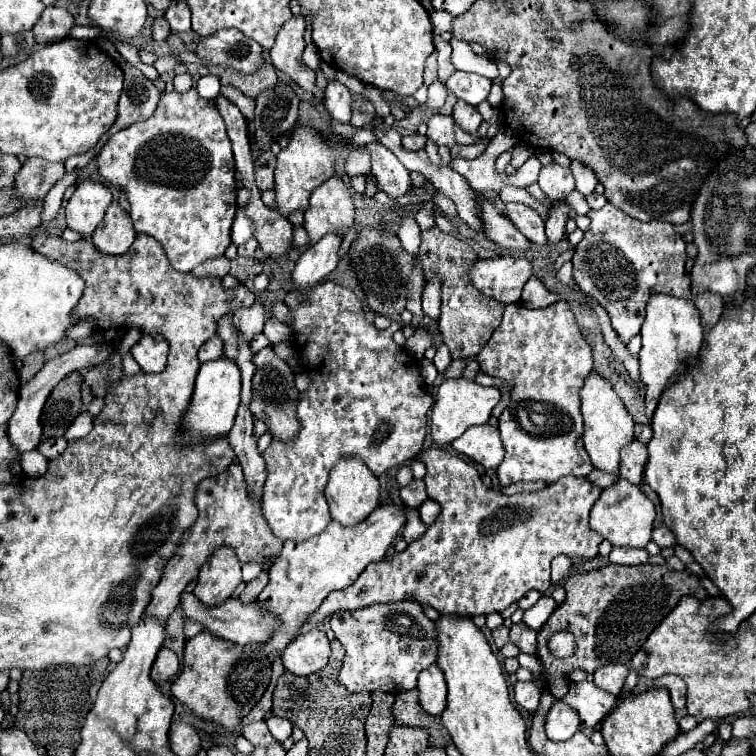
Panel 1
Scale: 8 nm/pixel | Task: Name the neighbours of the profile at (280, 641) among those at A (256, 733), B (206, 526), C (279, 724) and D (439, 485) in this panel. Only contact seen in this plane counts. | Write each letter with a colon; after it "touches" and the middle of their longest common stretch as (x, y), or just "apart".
A: apart
B: touches (279, 552)
C: apart
D: touches (342, 588)

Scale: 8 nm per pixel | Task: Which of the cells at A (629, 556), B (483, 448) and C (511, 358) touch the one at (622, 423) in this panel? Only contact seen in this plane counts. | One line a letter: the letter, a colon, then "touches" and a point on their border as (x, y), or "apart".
A: apart
B: apart
C: touches (583, 422)

